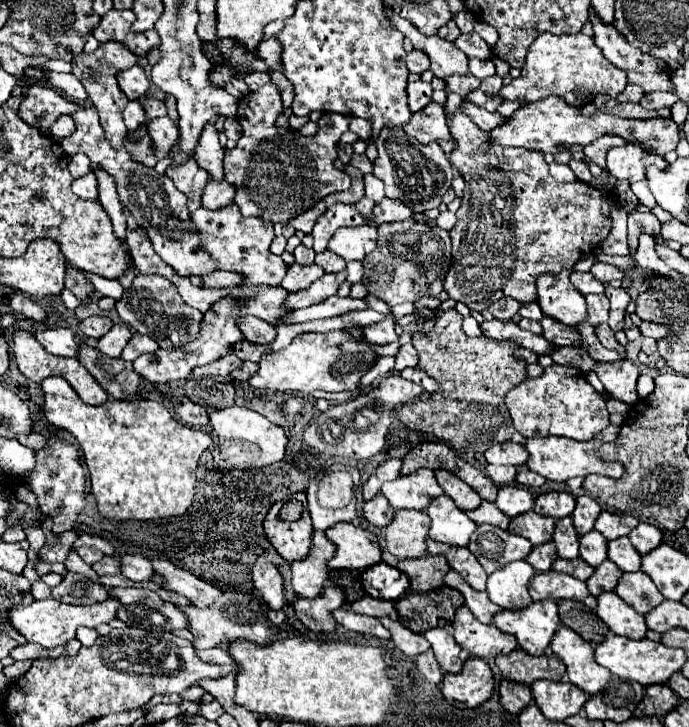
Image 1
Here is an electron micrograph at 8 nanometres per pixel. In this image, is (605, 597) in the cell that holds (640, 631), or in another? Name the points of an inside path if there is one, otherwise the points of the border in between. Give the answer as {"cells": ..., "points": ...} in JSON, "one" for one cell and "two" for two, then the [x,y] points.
{"cells":"one","points":[[635,621]]}

